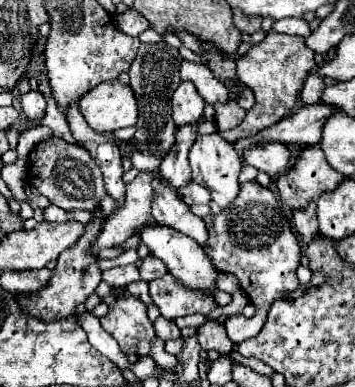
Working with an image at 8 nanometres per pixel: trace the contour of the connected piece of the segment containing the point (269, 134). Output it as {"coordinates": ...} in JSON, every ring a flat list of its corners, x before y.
{"coordinates":[[328,104,304,106,304,108,296,110,292,116,266,128,264,132,258,132,258,136,238,140,234,144,234,148,238,150,238,154,242,154,242,150,246,146,252,146,252,144,264,142,264,140,276,140,276,142,284,142,284,144,290,144,290,142,292,144,318,144,322,138,322,128,332,114,334,114,334,110]]}

